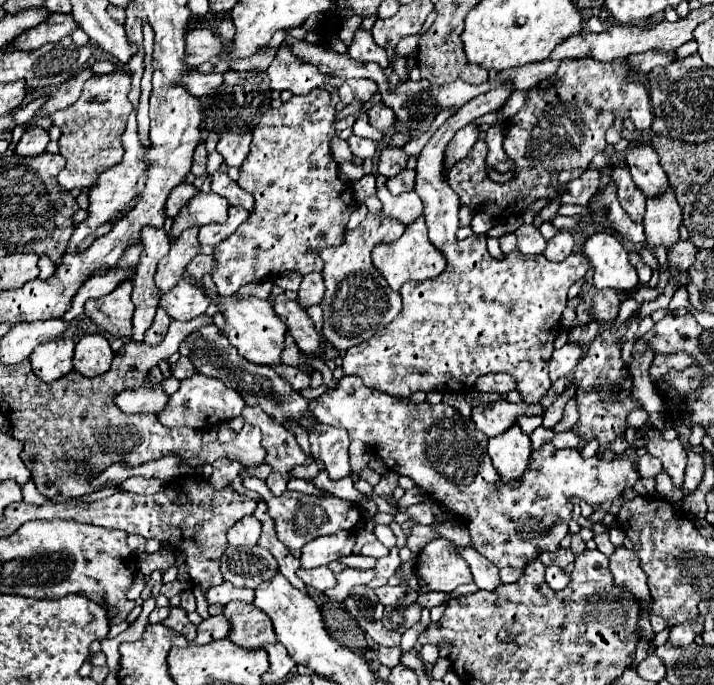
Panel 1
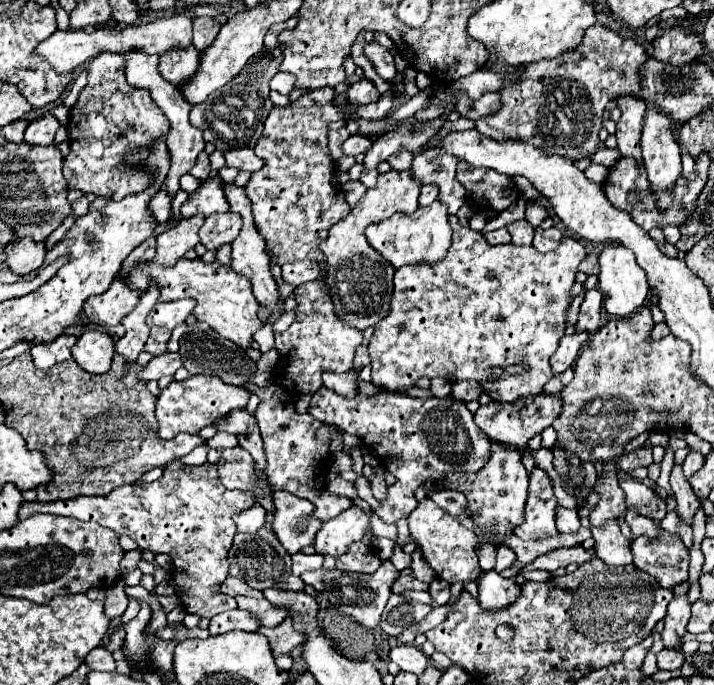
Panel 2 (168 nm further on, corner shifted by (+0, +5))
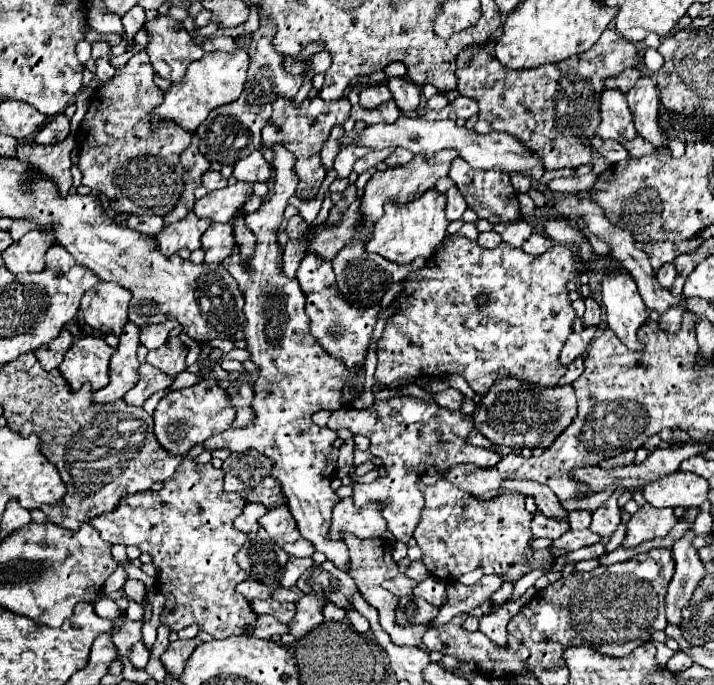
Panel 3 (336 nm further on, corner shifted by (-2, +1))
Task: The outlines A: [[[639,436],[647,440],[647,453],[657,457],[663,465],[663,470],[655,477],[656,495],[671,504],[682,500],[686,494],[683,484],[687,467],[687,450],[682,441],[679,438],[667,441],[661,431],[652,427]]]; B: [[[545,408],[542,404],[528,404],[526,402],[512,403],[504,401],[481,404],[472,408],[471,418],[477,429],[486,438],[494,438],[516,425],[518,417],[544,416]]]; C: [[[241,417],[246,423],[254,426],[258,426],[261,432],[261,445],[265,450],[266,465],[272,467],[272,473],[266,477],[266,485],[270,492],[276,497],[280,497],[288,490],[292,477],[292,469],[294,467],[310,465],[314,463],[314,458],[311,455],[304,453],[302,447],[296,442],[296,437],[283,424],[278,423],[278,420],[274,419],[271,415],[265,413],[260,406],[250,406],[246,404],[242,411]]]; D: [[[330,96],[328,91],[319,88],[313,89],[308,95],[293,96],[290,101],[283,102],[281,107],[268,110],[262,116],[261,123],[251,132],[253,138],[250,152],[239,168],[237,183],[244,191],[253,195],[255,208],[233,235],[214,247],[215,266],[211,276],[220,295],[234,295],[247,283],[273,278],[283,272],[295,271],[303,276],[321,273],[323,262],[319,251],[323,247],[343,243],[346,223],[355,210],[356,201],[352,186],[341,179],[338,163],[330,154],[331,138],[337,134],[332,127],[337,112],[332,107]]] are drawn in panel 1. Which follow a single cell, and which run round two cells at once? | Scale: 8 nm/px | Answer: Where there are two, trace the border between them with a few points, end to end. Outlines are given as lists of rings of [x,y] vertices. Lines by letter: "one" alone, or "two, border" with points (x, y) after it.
A: two, border (663, 469), (670, 481), (684, 492)
B: one
C: one
D: one

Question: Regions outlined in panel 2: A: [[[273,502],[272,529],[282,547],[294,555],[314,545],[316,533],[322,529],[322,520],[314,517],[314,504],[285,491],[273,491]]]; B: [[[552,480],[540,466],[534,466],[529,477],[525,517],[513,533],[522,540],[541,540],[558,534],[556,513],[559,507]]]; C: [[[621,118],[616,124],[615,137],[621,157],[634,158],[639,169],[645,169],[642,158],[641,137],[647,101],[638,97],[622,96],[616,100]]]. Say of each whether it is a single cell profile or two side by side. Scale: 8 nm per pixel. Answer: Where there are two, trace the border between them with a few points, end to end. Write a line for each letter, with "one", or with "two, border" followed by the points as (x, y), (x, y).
A: one
B: one
C: one

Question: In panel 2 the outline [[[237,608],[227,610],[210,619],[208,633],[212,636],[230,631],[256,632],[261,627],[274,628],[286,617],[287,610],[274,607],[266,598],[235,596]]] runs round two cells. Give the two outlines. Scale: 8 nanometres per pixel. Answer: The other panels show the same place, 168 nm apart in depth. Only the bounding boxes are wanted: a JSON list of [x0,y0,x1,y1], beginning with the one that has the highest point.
[[235,596,289,628],[208,608,261,636]]

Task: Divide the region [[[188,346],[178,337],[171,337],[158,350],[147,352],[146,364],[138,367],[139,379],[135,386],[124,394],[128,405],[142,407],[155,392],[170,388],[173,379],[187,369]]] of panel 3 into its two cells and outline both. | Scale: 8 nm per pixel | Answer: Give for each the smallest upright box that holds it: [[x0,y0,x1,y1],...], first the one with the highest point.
[[146,337,188,379],[124,364,173,407]]

